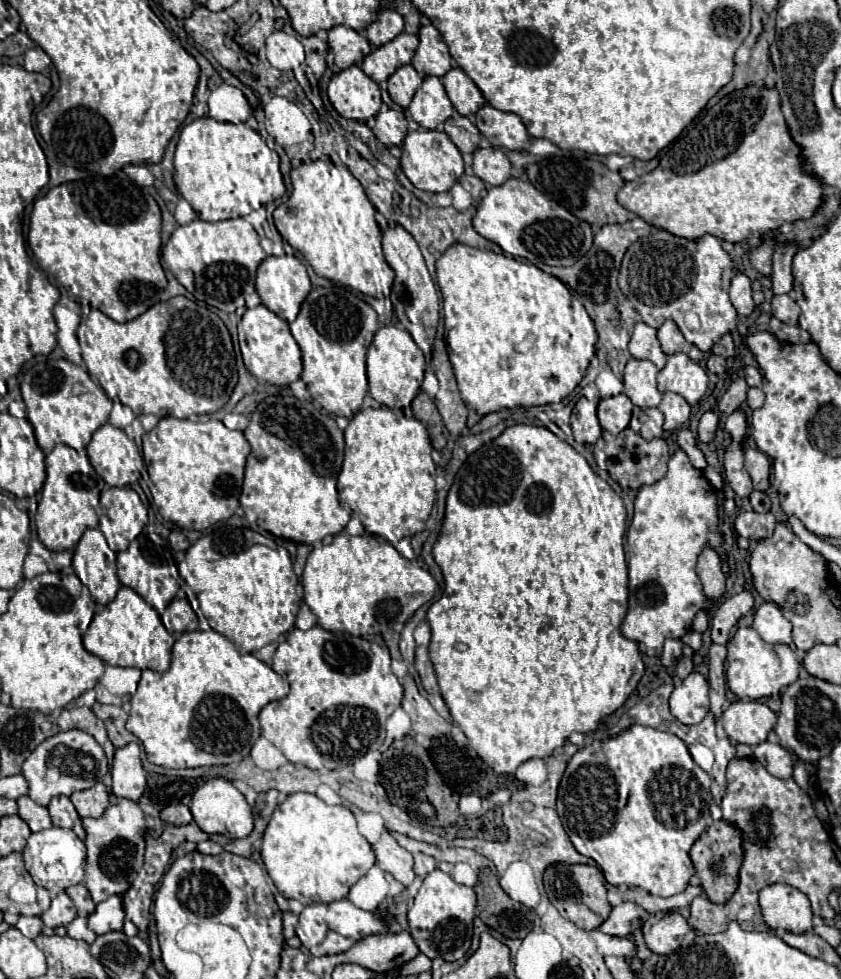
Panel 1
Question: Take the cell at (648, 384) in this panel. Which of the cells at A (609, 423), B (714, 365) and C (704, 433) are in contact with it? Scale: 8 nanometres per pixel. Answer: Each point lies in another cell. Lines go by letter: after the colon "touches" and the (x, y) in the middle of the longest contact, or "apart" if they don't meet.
A: touches (629, 398)
B: apart
C: apart

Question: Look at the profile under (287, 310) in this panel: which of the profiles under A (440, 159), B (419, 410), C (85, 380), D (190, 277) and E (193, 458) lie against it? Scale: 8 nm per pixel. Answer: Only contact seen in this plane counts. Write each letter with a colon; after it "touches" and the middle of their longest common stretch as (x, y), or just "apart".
A: apart
B: apart
C: apart
D: touches (256, 272)
E: apart

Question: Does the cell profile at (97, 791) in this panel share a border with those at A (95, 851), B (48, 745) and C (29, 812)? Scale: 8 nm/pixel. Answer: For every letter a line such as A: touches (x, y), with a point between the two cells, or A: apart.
A: touches (97, 817)
B: touches (84, 789)
C: apart

